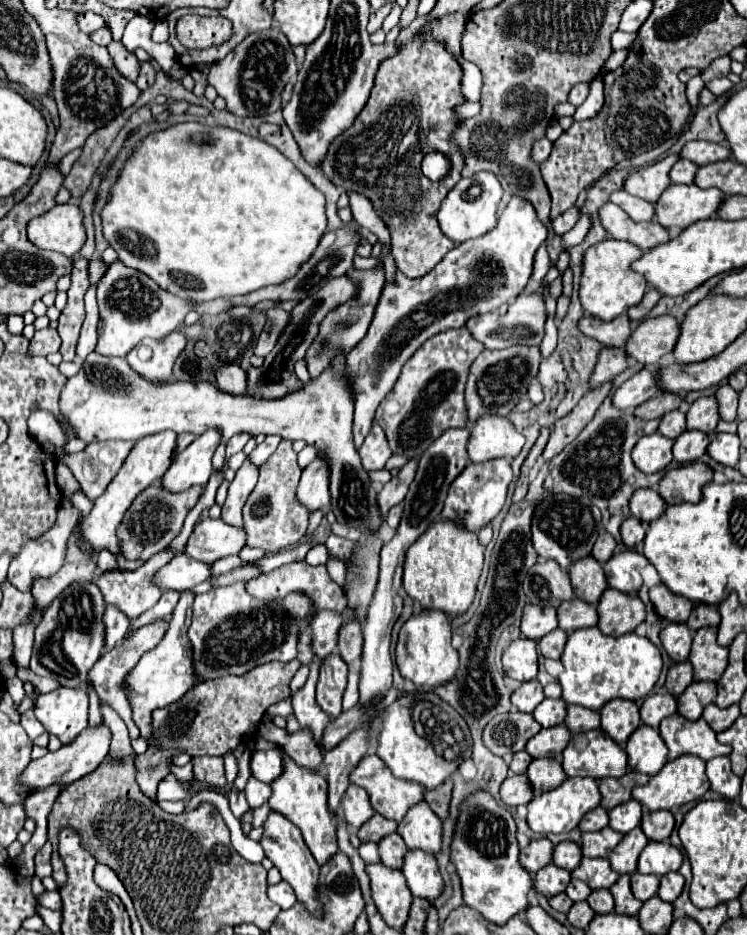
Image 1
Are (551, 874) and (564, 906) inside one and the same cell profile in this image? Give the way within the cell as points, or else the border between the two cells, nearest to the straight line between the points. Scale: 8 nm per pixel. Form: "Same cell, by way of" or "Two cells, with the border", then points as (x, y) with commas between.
Two cells, with the border (549, 899), (552, 896), (556, 896), (556, 894), (565, 893)

